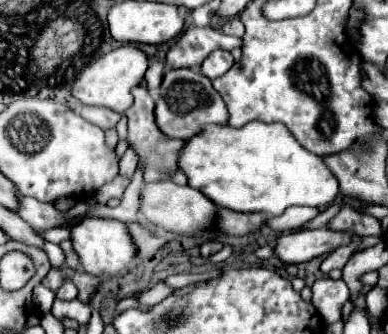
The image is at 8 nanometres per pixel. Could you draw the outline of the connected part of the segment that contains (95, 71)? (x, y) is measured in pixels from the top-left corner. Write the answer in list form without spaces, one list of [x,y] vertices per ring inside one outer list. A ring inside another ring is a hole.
[[[137,47],[113,49],[83,69],[83,73],[71,85],[71,95],[83,105],[107,107],[111,111],[123,113],[133,103],[131,87],[139,85],[147,67],[149,67],[149,61],[147,61],[145,53],[141,53]]]

